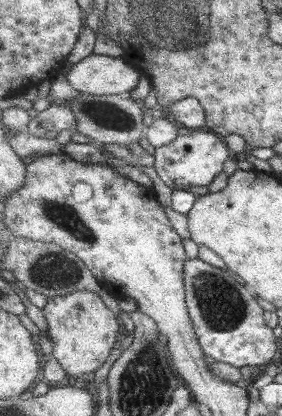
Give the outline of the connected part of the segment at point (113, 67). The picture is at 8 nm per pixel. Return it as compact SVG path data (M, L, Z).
M95 55L75 64L65 75L77 91L89 95L126 95L139 85L142 73L122 57Z

